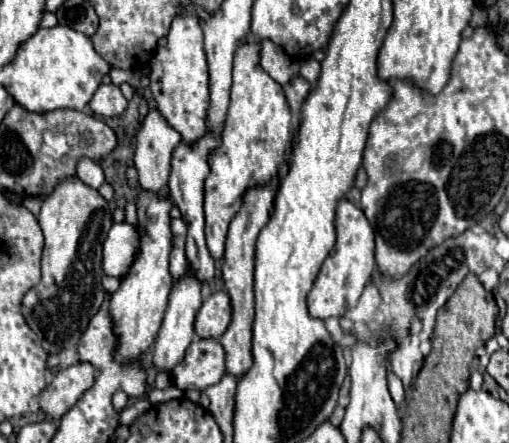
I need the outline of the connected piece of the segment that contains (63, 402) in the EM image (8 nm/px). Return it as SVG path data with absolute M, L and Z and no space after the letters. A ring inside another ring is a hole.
M75 364L59 370L51 384L41 392L39 406L47 420L59 420L95 382L95 368L91 364Z

